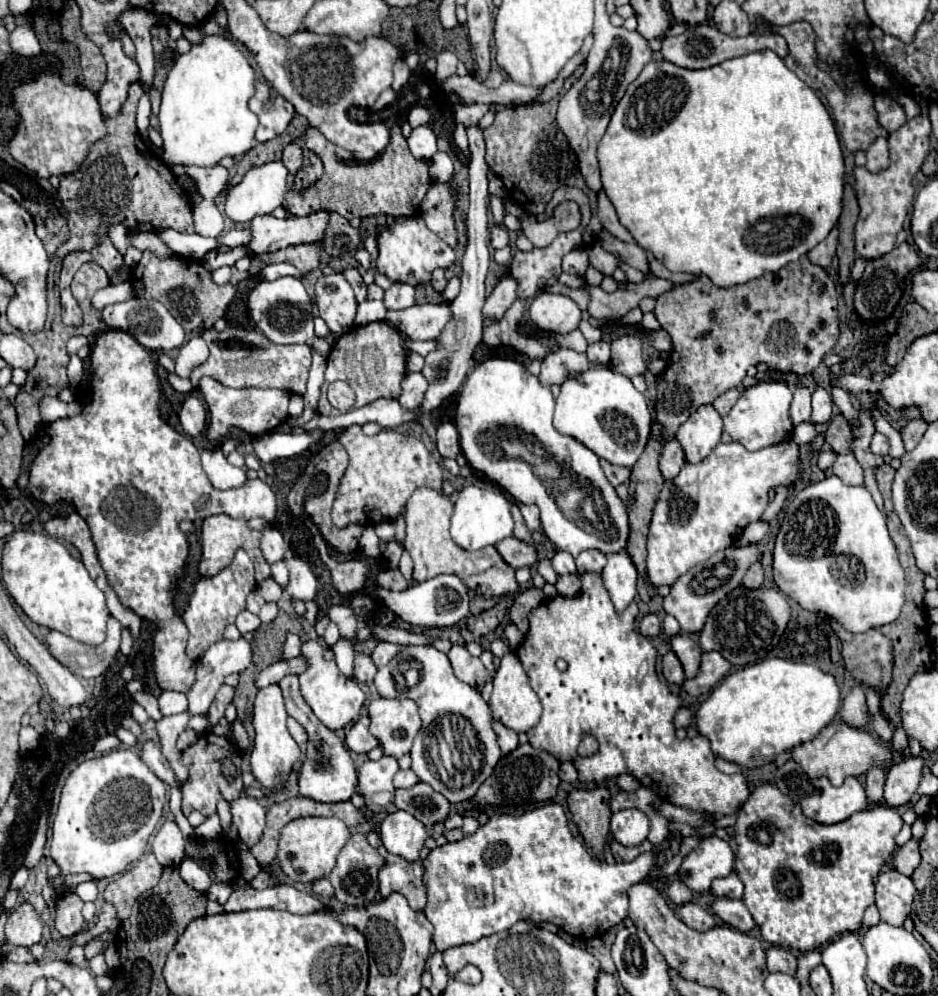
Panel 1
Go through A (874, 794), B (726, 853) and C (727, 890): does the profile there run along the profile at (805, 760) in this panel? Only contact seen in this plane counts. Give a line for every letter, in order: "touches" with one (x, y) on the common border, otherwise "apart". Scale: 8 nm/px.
A: touches (872, 765)
B: apart
C: apart

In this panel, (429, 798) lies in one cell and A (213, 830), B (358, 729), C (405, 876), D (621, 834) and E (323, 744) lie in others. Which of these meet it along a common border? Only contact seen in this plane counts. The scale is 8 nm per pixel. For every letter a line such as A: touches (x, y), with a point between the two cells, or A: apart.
A: apart
B: apart
C: apart
D: apart
E: apart

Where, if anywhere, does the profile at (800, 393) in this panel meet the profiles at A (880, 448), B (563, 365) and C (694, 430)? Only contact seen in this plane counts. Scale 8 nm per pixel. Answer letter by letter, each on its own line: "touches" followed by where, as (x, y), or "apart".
A: apart
B: apart
C: apart

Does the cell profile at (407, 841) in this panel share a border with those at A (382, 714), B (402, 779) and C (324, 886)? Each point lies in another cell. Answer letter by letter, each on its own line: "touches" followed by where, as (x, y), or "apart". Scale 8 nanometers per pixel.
A: apart
B: apart
C: apart

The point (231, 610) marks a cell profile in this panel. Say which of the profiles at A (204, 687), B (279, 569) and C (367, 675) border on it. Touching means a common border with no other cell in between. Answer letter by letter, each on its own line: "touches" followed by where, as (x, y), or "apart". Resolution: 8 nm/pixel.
A: touches (207, 648)
B: apart
C: apart

